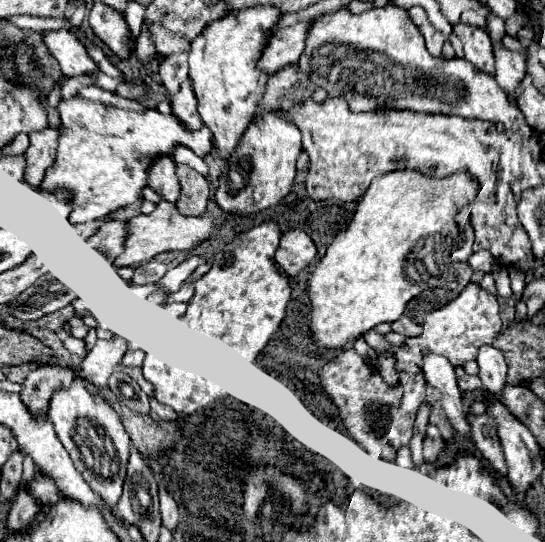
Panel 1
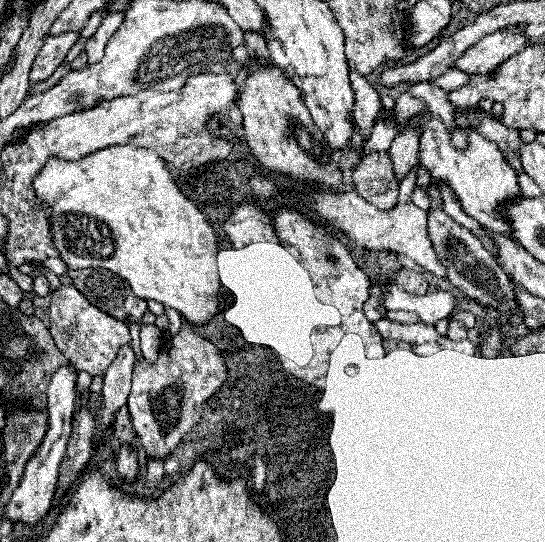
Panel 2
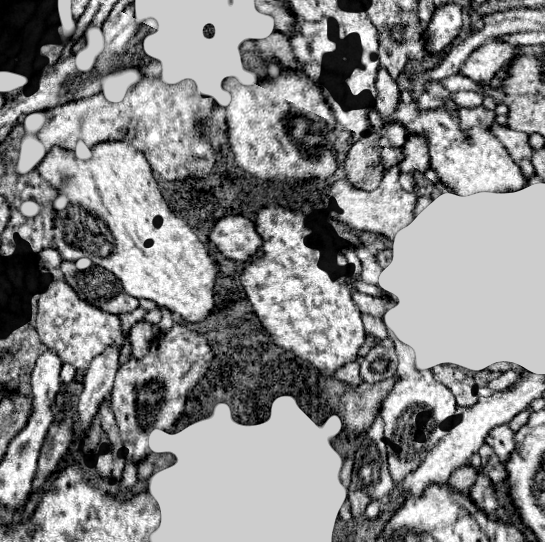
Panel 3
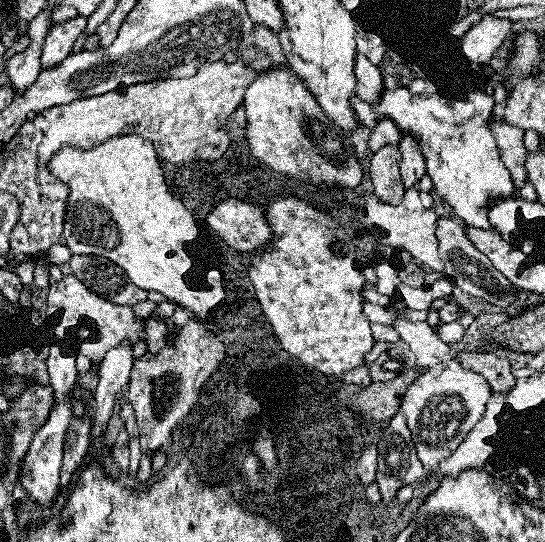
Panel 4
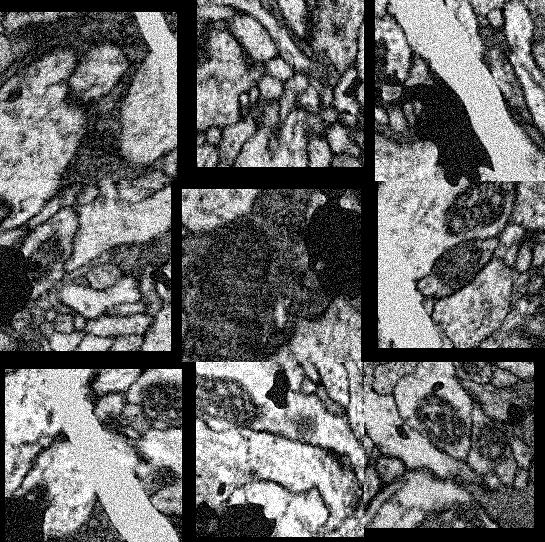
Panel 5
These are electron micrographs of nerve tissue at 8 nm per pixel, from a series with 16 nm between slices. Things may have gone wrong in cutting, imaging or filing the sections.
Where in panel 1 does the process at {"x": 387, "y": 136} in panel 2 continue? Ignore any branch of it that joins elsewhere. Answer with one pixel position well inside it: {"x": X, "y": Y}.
{"x": 187, "y": 157}

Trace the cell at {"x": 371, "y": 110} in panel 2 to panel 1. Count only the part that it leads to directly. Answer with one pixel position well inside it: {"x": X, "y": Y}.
{"x": 185, "y": 105}

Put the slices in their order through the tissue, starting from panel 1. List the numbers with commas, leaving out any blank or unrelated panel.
1, 4, 3, 5, 2

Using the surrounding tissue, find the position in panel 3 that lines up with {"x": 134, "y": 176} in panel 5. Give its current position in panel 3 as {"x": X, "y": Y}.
{"x": 196, "y": 327}

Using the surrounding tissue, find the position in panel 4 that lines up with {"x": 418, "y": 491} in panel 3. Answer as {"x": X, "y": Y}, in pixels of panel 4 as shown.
{"x": 454, "y": 475}

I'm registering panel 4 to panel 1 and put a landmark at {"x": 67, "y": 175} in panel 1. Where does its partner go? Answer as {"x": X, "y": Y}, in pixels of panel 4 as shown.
{"x": 488, "y": 175}

